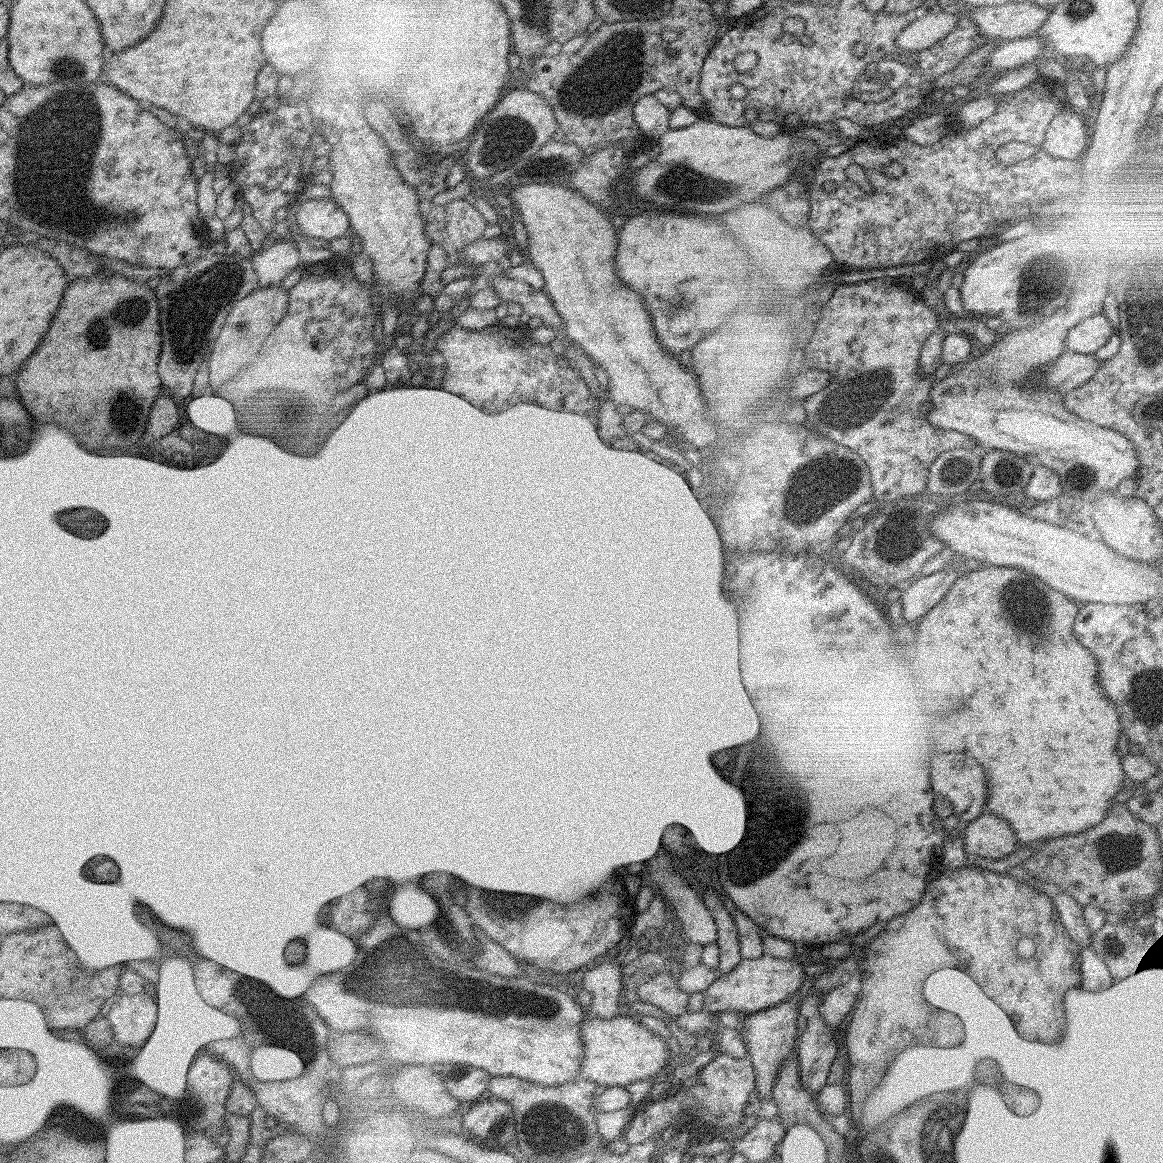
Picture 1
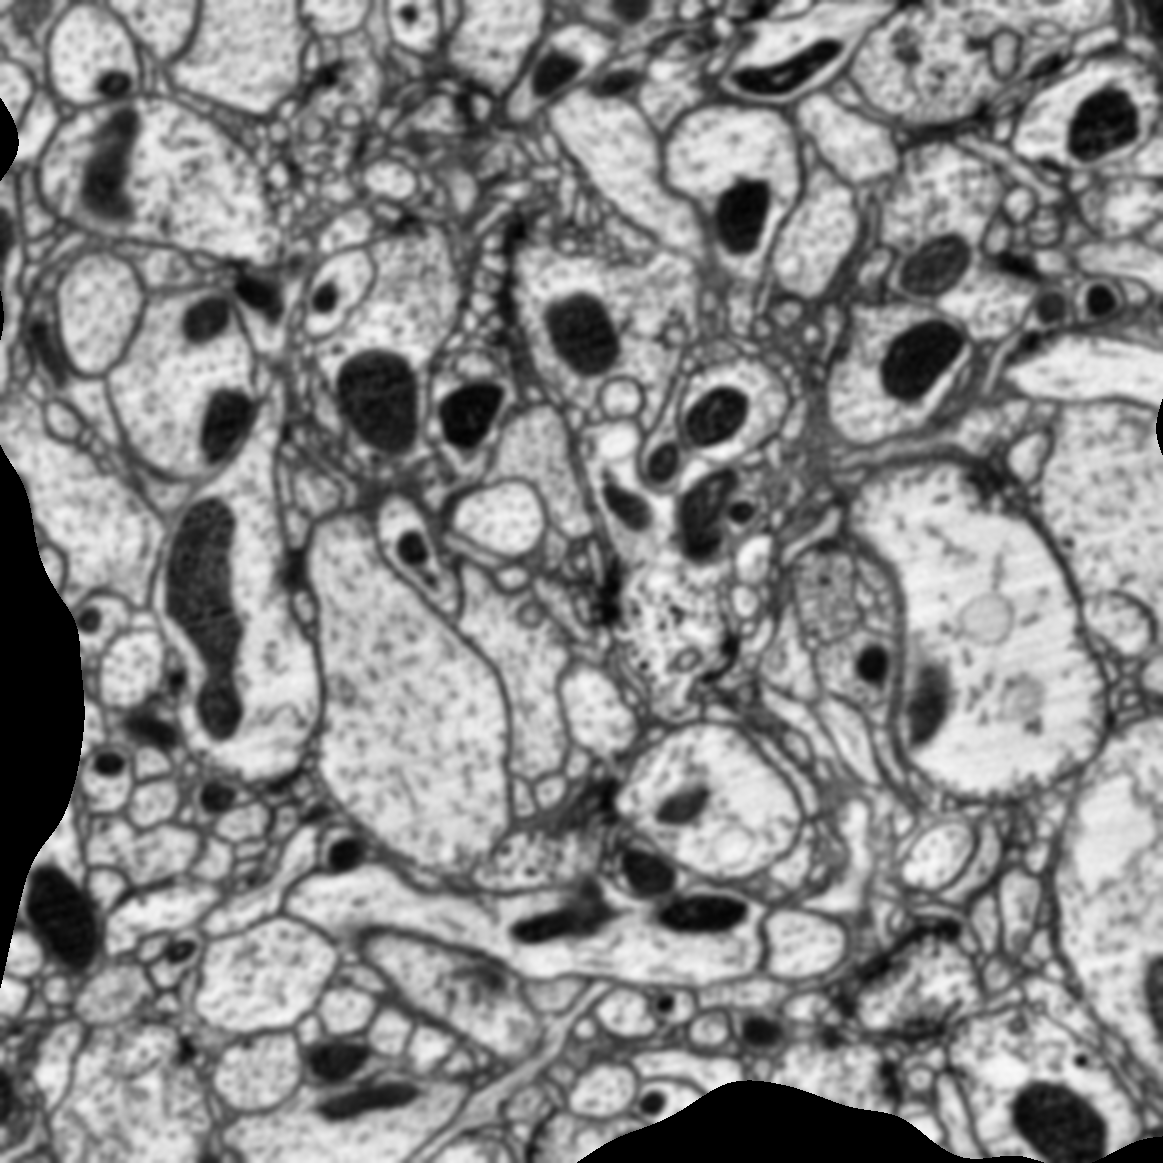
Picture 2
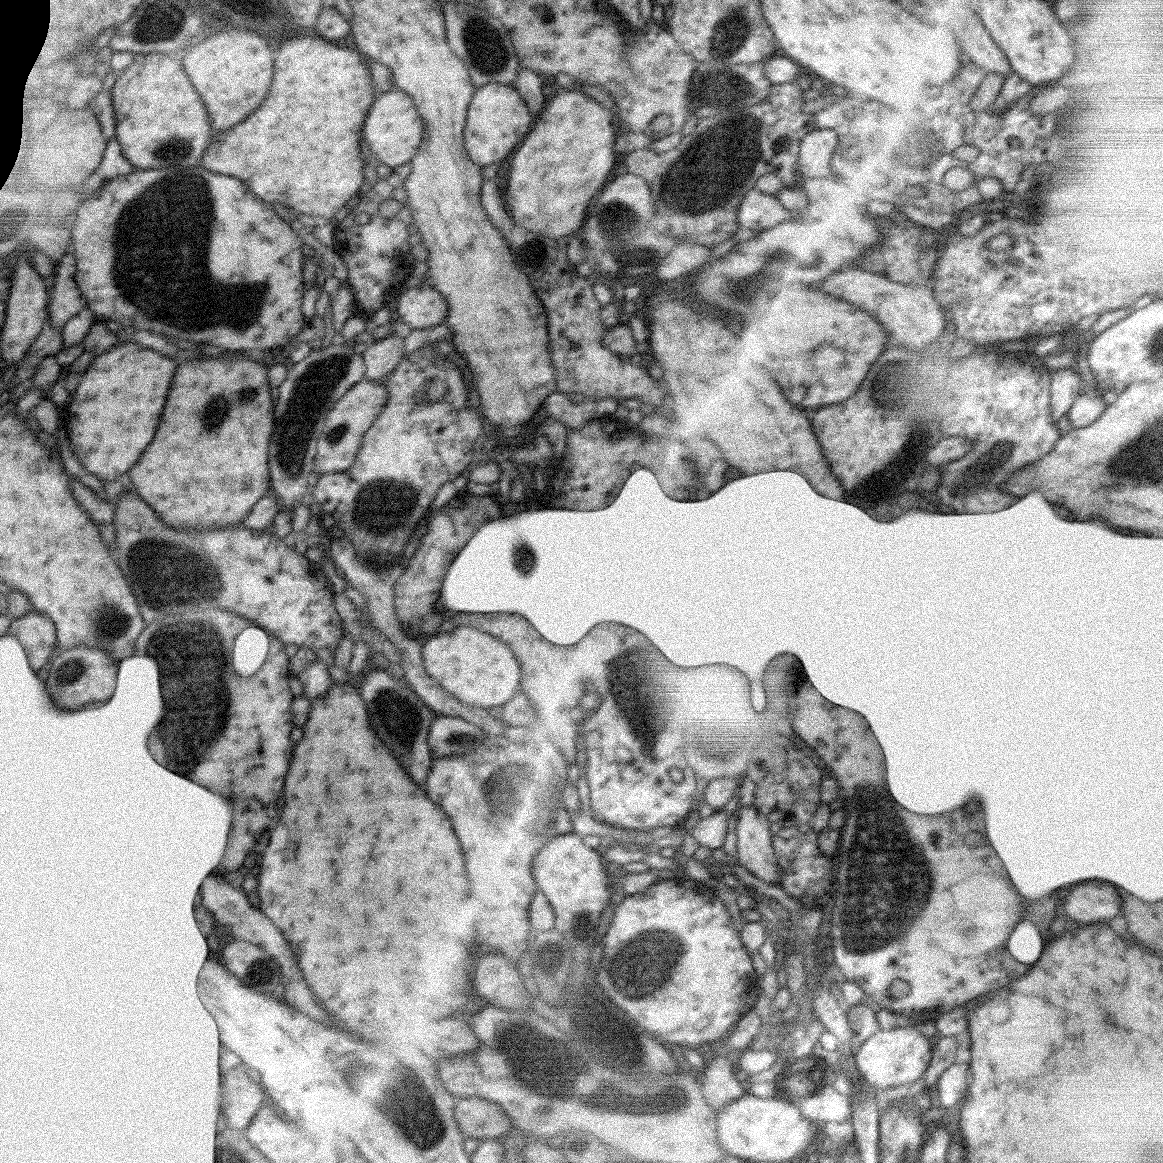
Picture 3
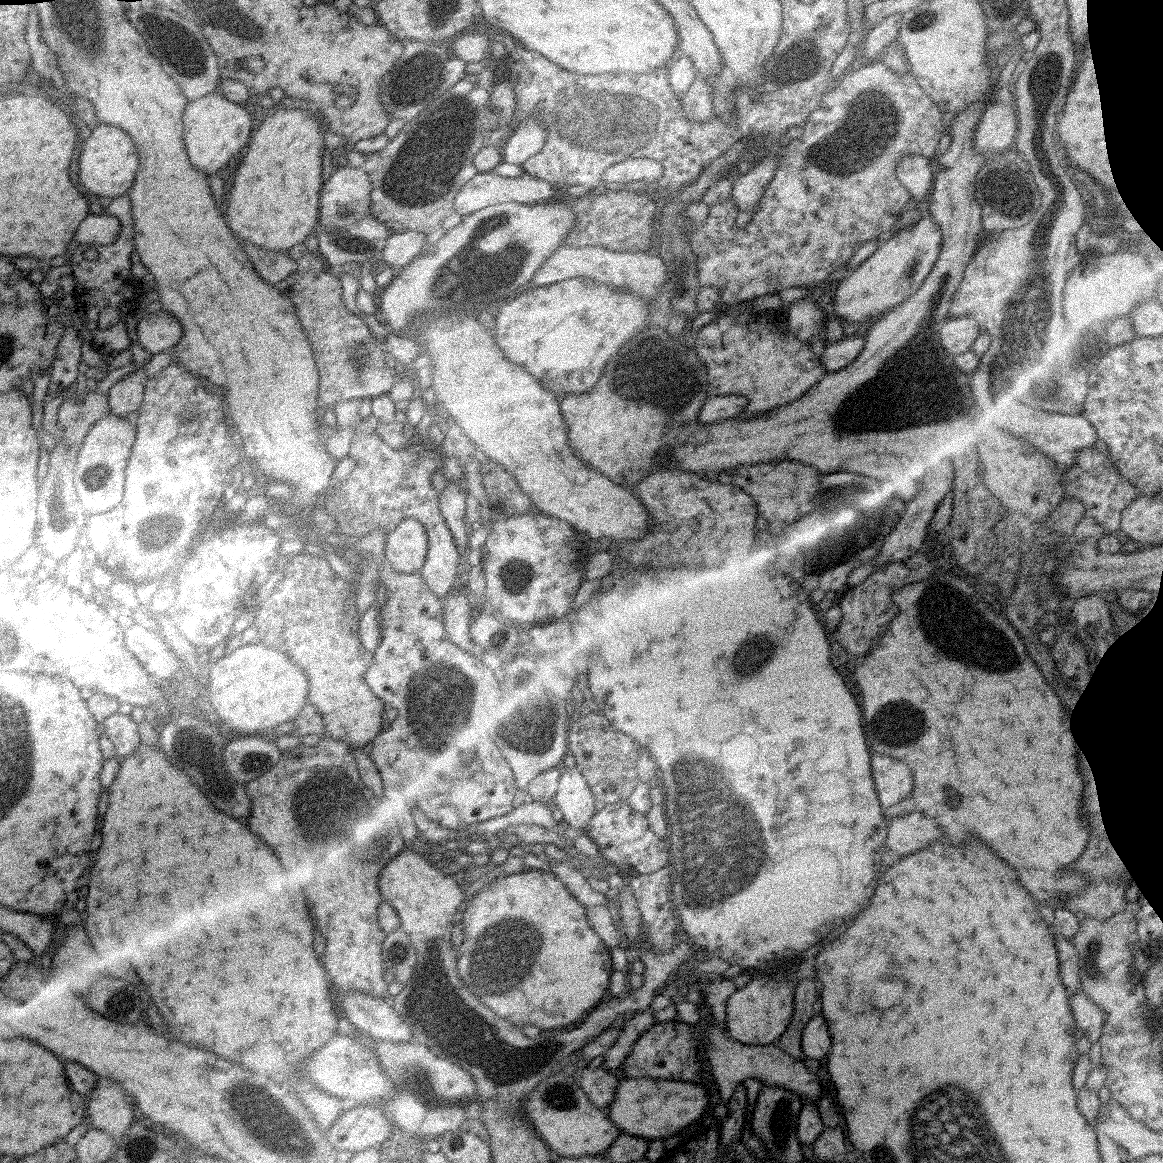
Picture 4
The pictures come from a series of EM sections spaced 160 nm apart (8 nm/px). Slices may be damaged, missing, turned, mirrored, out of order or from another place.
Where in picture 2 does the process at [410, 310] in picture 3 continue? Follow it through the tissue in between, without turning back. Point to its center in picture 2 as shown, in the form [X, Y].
[385, 178]

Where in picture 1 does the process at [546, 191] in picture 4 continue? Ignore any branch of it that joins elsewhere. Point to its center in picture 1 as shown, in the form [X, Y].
[653, 117]

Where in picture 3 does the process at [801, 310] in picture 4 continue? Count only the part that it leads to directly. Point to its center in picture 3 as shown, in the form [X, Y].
[1067, 386]

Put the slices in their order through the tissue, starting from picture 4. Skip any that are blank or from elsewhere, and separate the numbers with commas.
4, 3, 1, 2

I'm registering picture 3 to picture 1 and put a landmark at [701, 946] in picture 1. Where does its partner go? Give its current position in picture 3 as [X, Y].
[821, 1019]

